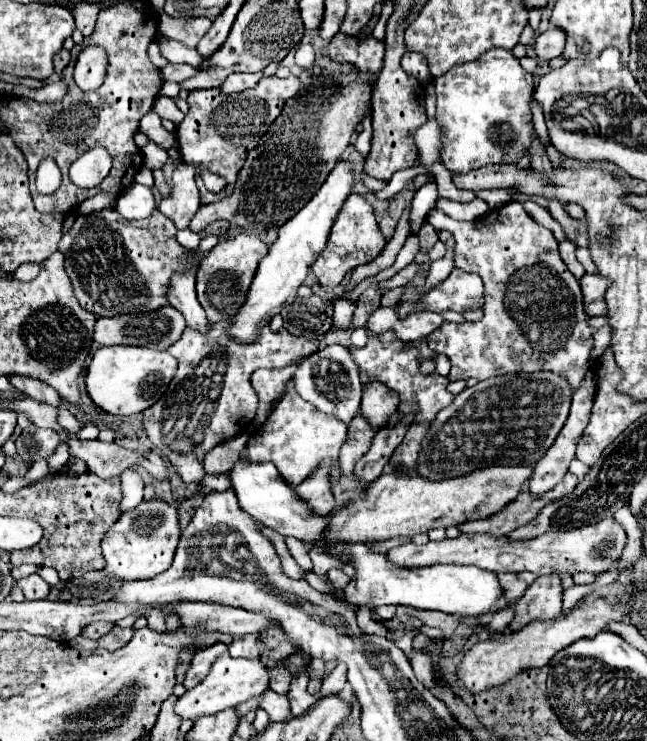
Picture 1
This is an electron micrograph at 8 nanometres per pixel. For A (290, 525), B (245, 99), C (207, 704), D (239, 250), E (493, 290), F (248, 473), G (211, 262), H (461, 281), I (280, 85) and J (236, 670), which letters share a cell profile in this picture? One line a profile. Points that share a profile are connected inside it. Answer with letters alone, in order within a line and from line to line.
A F
B I
C J
D G
E
H

